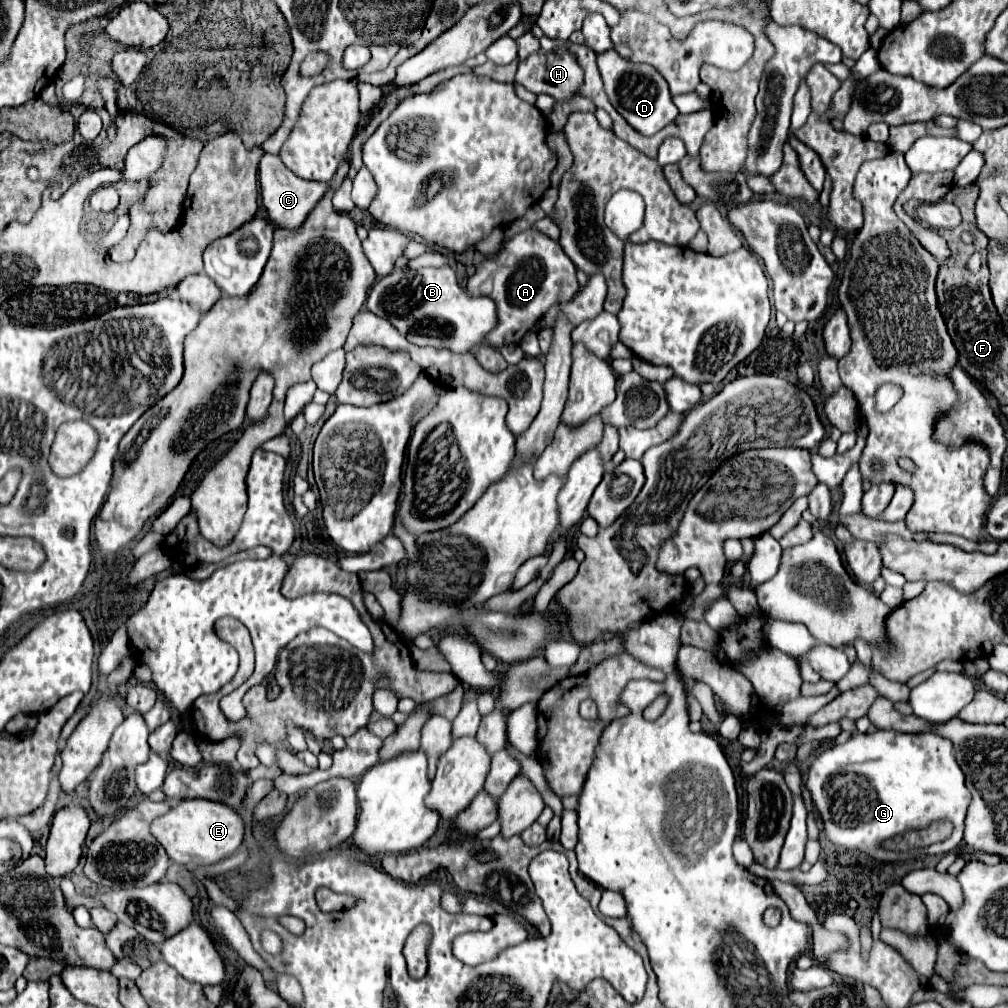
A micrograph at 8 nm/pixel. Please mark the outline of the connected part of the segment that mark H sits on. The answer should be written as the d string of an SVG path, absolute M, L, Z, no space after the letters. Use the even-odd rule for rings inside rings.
M538 50L518 62L516 82L534 94L548 94L554 100L570 100L578 94L580 82L584 82L584 70L568 50L556 50L556 54Z

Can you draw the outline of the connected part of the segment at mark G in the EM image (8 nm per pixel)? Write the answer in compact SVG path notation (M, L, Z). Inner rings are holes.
M856 732L844 744L834 744L812 760L806 788L822 816L826 836L840 850L868 854L886 862L954 850L962 840L966 808L970 804L970 790L956 764L952 742L934 732ZM936 820L948 820L954 826L950 838L940 844L908 852L890 852L880 846L888 838L928 828Z

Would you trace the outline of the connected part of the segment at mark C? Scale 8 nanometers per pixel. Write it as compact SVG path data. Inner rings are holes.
M264 154L260 160L260 186L262 186L262 200L268 210L268 218L276 224L276 228L288 228L288 230L302 226L310 210L318 204L318 200L328 190L326 182L310 182L298 178L274 154Z

